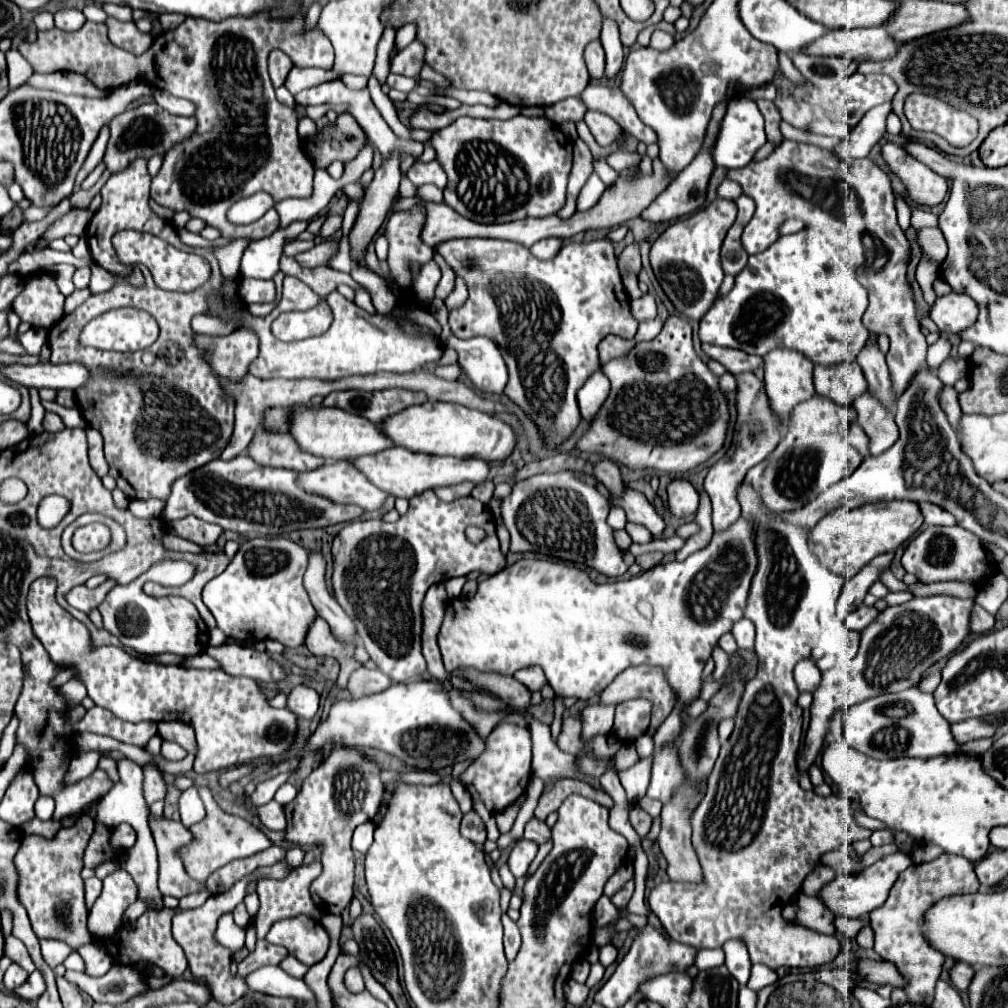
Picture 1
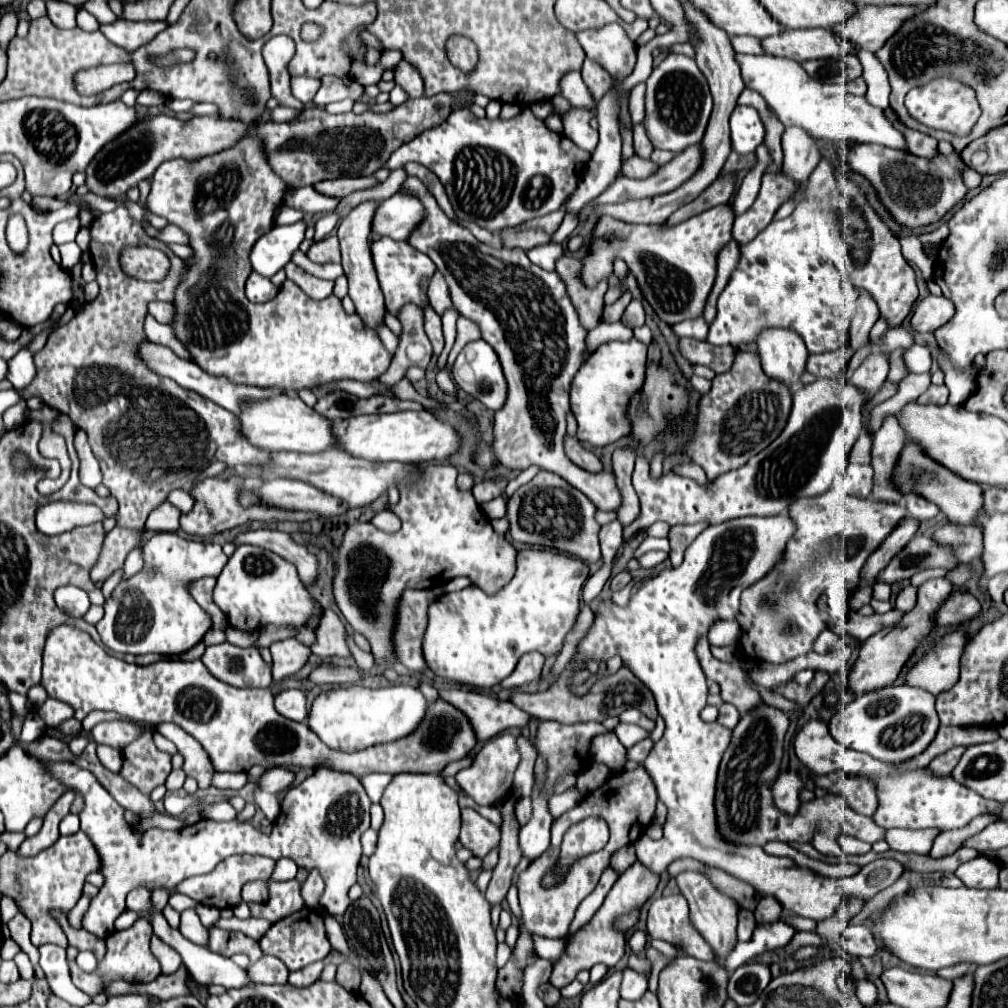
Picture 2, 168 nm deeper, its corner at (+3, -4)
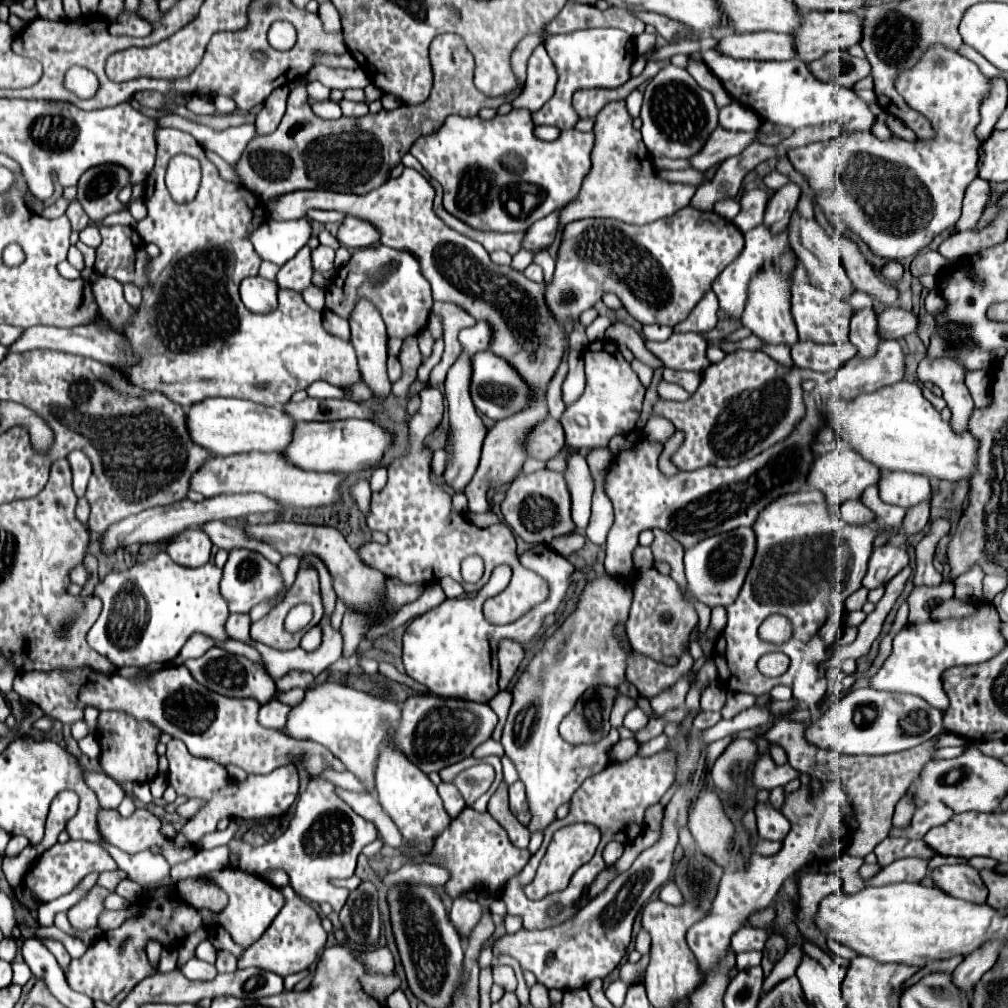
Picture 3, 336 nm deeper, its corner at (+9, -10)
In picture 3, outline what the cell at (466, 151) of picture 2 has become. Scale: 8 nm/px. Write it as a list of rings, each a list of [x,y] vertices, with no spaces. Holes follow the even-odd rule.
[[[514,108],[492,120],[450,116],[442,132],[418,140],[410,150],[420,160],[424,170],[442,184],[444,208],[468,226],[484,232],[524,232],[536,220],[566,206],[580,192],[582,180],[590,170],[590,152],[594,146],[592,134],[576,134],[562,130],[554,142],[544,142],[534,136],[530,112]],[[510,184],[534,184],[542,190],[542,198],[526,218],[514,218],[502,204],[500,188]]]

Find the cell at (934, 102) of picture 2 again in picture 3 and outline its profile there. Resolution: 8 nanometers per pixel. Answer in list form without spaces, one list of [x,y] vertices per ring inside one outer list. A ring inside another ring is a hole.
[[[930,44],[912,68],[896,76],[894,86],[910,108],[930,120],[936,132],[934,138],[908,142],[892,136],[890,140],[878,140],[872,132],[848,132],[838,138],[806,144],[788,152],[792,166],[814,190],[816,204],[822,208],[826,218],[836,226],[852,230],[874,256],[884,260],[902,260],[918,254],[934,236],[950,230],[960,218],[964,192],[968,184],[978,178],[978,148],[982,146],[982,140],[974,130],[980,124],[980,104],[990,94],[990,78],[986,78],[974,62],[962,58],[958,52],[942,44]],[[938,58],[944,62],[942,66],[934,64]]]

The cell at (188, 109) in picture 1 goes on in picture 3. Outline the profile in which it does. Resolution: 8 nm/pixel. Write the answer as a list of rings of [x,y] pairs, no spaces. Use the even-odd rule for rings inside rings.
[[[218,96],[214,102],[216,102],[216,112],[218,114],[232,114],[232,112],[238,110],[236,102],[232,98],[228,98],[228,96]]]

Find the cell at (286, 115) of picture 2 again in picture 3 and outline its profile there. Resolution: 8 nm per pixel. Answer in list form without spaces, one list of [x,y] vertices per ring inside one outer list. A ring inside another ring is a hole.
[[[166,114],[156,118],[158,126],[170,126],[170,128],[178,128],[182,132],[190,132],[206,150],[216,152],[218,156],[222,156],[228,164],[236,166],[246,144],[254,138],[254,124],[244,124],[244,126],[236,126],[236,128],[228,128],[224,132],[214,132],[202,124],[190,122],[178,114]]]

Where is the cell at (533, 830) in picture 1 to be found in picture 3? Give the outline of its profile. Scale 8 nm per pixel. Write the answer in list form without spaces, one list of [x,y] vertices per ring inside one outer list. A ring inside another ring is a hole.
[[[514,782],[510,786],[510,810],[514,812],[514,816],[522,824],[530,824],[532,814],[530,814],[530,808],[528,808],[528,800],[526,800],[526,792],[524,792],[522,782]]]

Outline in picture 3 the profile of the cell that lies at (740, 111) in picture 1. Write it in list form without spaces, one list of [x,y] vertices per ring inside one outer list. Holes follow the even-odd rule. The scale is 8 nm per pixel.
[[[730,102],[720,110],[720,126],[726,130],[756,130],[760,126],[760,118],[752,108],[746,108],[744,104]]]

